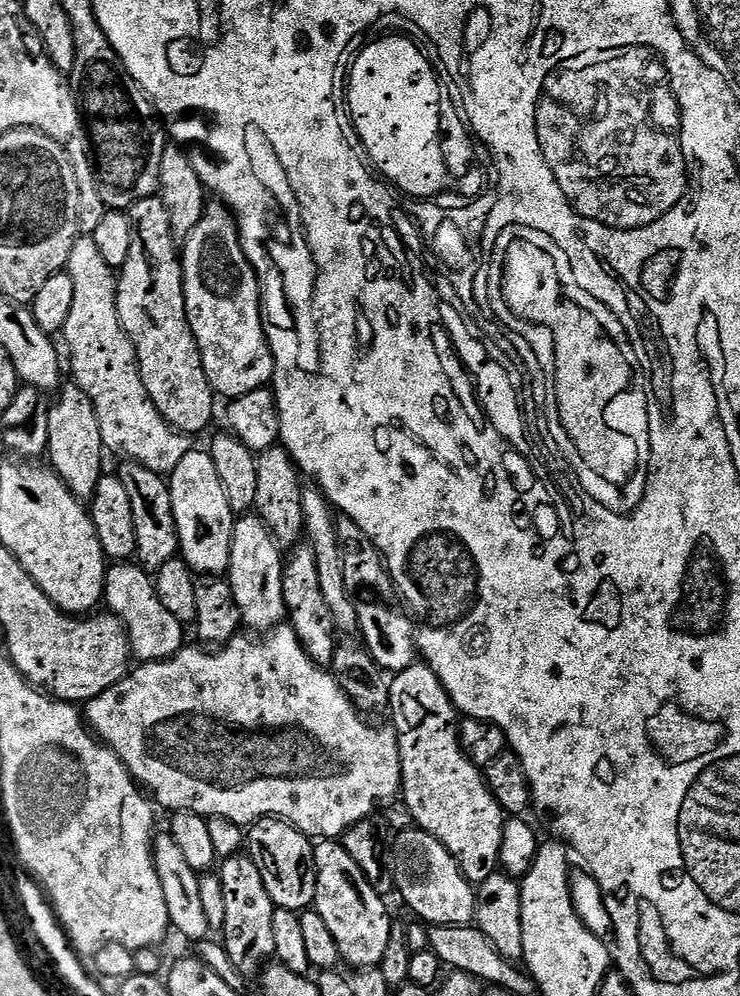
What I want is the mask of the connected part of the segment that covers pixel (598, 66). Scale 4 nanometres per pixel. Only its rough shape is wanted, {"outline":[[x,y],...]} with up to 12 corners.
{"outline":[[651,48],[548,75],[536,129],[564,192],[644,224],[689,191]]}

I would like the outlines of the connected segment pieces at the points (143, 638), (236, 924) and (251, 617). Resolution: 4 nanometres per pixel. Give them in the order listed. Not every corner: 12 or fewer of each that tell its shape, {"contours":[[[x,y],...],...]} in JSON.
{"contours":[[[136,562],[104,573],[103,603],[140,662],[186,647],[185,625],[162,606]],[[250,855],[219,865],[222,943],[245,978],[276,954],[274,914]],[[255,514],[232,531],[226,579],[245,629],[285,619],[285,553]]]}

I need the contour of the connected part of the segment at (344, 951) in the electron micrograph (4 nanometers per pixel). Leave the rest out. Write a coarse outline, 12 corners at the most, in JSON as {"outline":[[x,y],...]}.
{"outline":[[343,843],[315,845],[317,894],[341,961],[379,966],[394,917]]}

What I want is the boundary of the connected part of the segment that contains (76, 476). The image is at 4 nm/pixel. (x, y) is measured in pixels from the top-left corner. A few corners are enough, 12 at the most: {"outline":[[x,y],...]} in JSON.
{"outline":[[75,382],[48,409],[46,456],[77,500],[105,475],[98,414]]}

